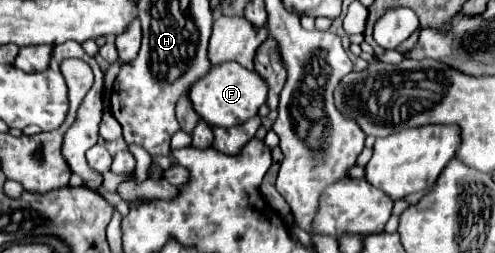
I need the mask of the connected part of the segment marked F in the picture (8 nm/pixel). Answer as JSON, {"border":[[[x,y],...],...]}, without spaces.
{"border":[[[223,62],[219,66],[213,66],[211,72],[203,76],[199,82],[195,82],[195,86],[189,92],[189,100],[199,118],[209,126],[219,126],[219,128],[231,128],[243,124],[245,120],[257,114],[257,108],[265,104],[265,98],[267,98],[267,84],[263,82],[263,78],[239,66],[237,62]]]}

